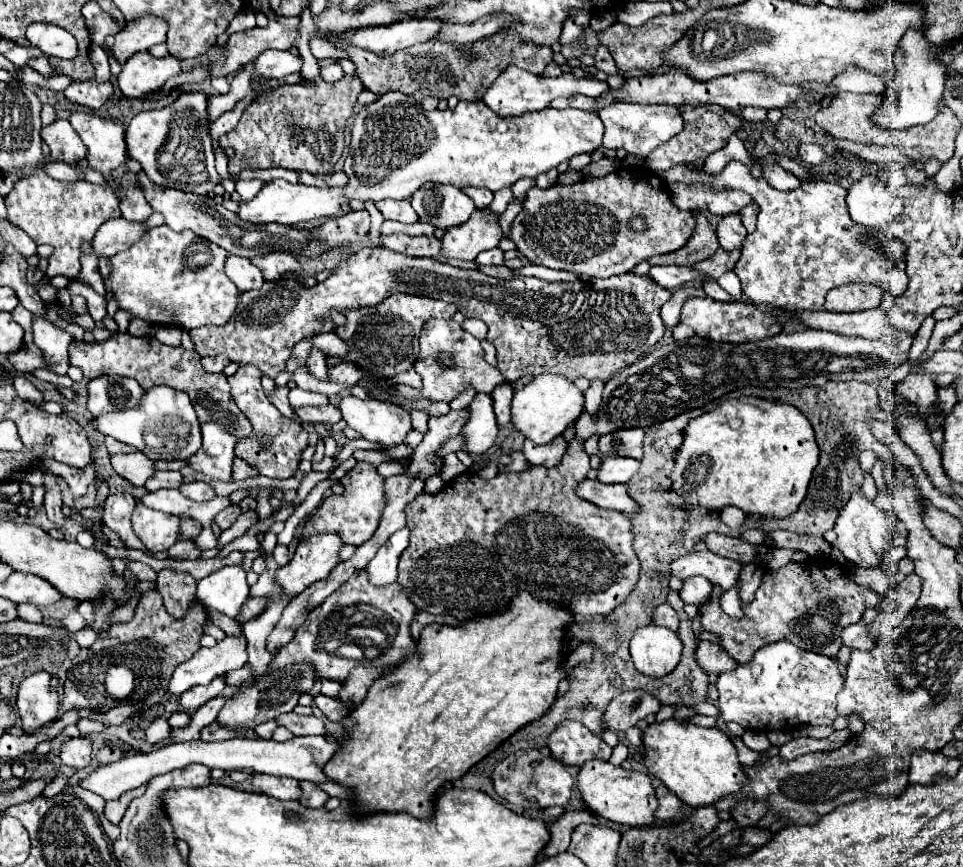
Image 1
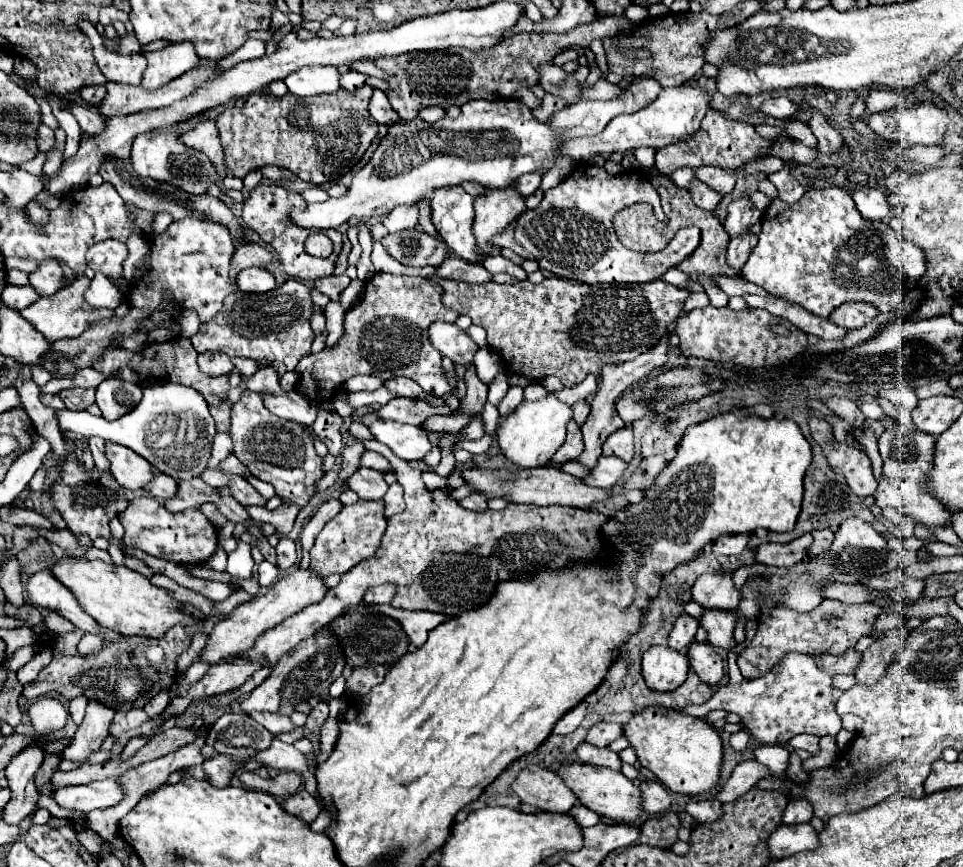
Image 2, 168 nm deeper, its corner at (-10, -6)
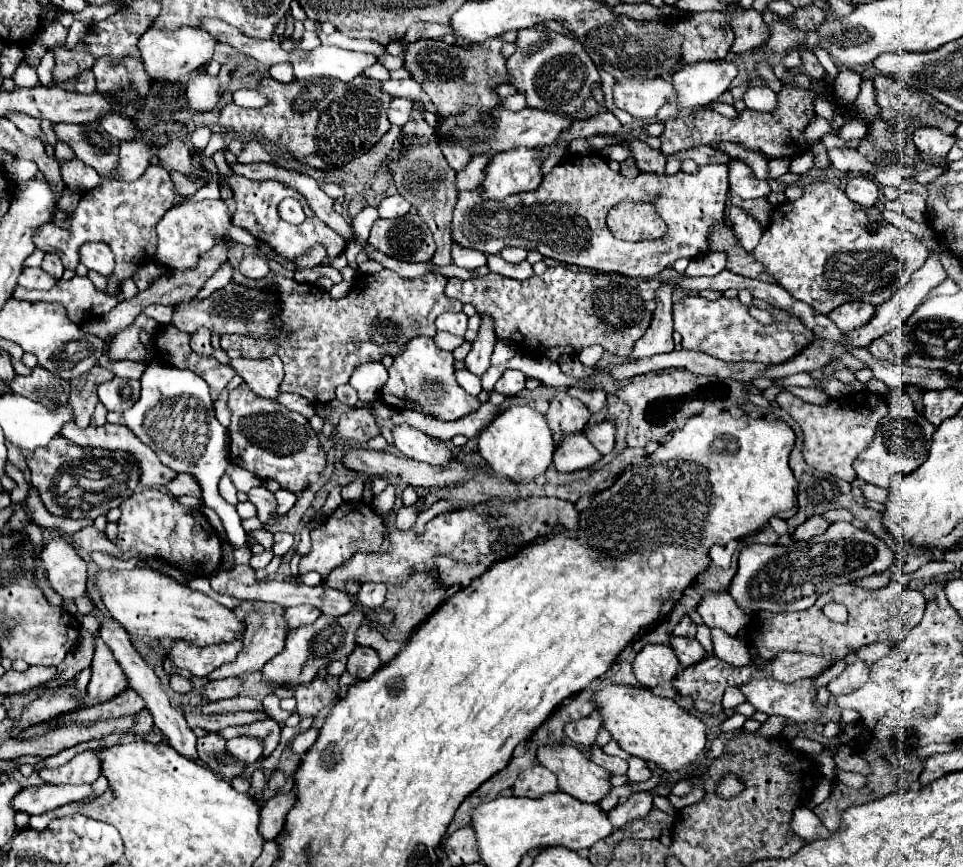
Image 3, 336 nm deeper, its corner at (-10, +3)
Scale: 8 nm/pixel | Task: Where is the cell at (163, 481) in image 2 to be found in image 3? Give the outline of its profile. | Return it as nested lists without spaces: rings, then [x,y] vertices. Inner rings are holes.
[[[178,474],[172,482],[166,484],[168,492],[172,496],[196,496],[196,498],[202,498],[202,488],[198,486],[198,480],[196,478],[190,478],[190,474]]]

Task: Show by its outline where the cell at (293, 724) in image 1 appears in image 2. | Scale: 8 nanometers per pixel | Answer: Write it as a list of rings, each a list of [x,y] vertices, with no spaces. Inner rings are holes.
[[[252,713],[250,715],[252,719],[256,719],[260,725],[264,725],[270,733],[274,735],[280,735],[280,733],[288,733],[288,731],[294,731],[296,725],[290,717],[284,717],[284,715],[274,715],[274,713]]]

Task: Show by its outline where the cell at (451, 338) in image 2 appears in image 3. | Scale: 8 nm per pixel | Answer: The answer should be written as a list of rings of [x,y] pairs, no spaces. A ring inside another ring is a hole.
[[[456,312],[456,314],[440,314],[436,320],[436,328],[456,334],[456,336],[464,336],[466,332],[466,320],[468,316],[464,312]]]

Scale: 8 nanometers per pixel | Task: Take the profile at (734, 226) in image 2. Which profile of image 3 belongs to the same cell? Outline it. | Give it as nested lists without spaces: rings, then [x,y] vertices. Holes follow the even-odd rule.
[[[734,158],[728,162],[728,180],[730,190],[734,190],[742,200],[754,200],[754,198],[766,198],[770,194],[770,186],[766,180],[758,180],[748,164]]]

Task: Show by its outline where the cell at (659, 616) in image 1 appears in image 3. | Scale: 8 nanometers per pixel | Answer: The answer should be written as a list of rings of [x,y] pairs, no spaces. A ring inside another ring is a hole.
[[[684,616],[682,620],[680,620],[680,624],[674,628],[674,632],[672,632],[674,636],[686,636],[686,638],[694,638],[694,634],[696,634],[696,624],[690,620],[690,616]]]

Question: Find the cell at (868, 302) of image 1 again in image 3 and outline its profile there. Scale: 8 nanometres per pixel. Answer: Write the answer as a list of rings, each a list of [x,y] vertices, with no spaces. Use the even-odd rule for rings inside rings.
[[[846,302],[834,308],[828,316],[842,332],[850,332],[870,322],[870,318],[874,316],[874,306],[866,302]]]

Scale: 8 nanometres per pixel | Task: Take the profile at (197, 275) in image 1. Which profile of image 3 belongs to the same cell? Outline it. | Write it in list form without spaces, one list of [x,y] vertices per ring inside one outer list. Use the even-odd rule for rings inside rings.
[[[186,200],[184,204],[170,208],[158,222],[156,258],[170,270],[194,268],[198,264],[198,256],[216,246],[214,236],[226,238],[228,228],[230,228],[230,214],[222,200],[202,200],[202,202]]]

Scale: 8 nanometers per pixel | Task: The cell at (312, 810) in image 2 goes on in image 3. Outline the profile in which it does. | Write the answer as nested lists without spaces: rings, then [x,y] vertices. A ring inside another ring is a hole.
[[[278,794],[274,798],[270,798],[264,806],[262,806],[262,820],[258,826],[258,832],[262,834],[262,840],[274,840],[284,826],[286,814],[294,804],[294,794]]]

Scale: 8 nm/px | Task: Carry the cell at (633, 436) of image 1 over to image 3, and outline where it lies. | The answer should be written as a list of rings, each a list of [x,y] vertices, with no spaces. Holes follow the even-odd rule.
[[[596,422],[584,430],[584,436],[598,448],[600,454],[608,454],[614,448],[614,426],[610,422]]]

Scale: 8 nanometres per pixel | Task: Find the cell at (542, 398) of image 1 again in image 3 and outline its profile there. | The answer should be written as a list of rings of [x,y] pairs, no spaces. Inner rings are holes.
[[[510,406],[482,430],[482,436],[478,436],[478,452],[494,474],[506,476],[512,482],[530,482],[542,476],[552,464],[552,430],[546,418],[530,406]]]

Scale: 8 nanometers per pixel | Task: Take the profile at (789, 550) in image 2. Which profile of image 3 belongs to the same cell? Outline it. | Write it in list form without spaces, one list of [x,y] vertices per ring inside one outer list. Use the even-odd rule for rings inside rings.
[[[814,516],[814,518],[808,518],[802,526],[798,526],[794,530],[794,540],[808,540],[816,534],[822,534],[826,528],[830,526],[830,522],[822,516]]]

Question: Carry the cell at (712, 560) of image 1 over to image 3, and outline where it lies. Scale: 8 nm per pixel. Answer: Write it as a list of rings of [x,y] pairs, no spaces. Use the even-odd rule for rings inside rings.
[[[728,592],[706,594],[698,606],[698,614],[708,628],[720,628],[730,636],[736,636],[738,630],[750,624],[750,618],[736,606]]]

